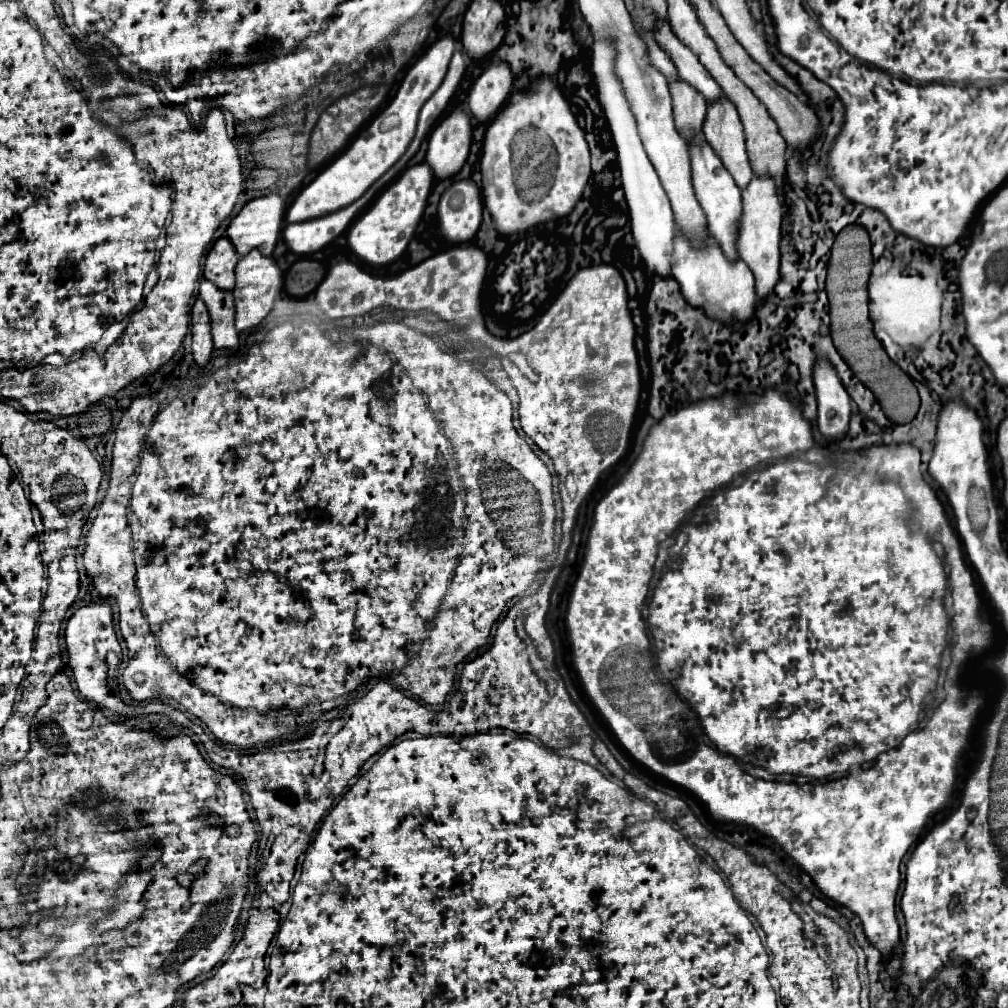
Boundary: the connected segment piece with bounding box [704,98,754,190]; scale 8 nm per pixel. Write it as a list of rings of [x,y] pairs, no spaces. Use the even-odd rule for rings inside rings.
[[[718,100],[708,108],[704,122],[706,142],[712,146],[716,156],[722,160],[724,168],[730,172],[734,182],[744,190],[752,180],[752,168],[746,154],[746,138],[744,126],[734,104],[726,100]]]

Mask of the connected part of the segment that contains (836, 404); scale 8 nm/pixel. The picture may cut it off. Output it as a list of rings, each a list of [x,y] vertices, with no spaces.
[[[820,358],[814,366],[814,386],[818,396],[818,430],[824,438],[838,440],[846,436],[850,422],[850,402],[836,370],[830,362]]]

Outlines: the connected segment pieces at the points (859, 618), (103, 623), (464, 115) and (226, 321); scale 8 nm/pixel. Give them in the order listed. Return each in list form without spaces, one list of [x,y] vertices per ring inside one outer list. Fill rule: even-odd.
[[[766,390],[764,396],[750,396],[750,398],[742,400],[742,402],[736,400],[736,396],[732,396],[732,394],[726,394],[726,396],[722,396],[720,400],[702,400],[702,402],[698,402],[698,404],[692,404],[690,408],[678,408],[678,410],[674,410],[672,414],[664,416],[656,426],[652,426],[652,430],[650,430],[650,434],[648,434],[648,438],[646,438],[646,442],[644,442],[644,450],[642,450],[642,453],[639,453],[636,462],[634,462],[634,464],[631,465],[630,470],[622,475],[622,478],[620,478],[620,480],[598,500],[594,507],[592,528],[590,528],[588,544],[586,544],[586,552],[584,552],[584,564],[582,564],[582,570],[580,570],[578,580],[576,580],[576,584],[574,584],[574,588],[572,588],[572,594],[570,594],[570,604],[568,604],[568,614],[566,614],[566,628],[568,628],[568,634],[570,634],[574,668],[576,668],[578,676],[580,676],[580,680],[582,680],[582,684],[584,684],[584,690],[586,690],[586,694],[590,696],[590,700],[594,702],[594,706],[598,708],[598,712],[604,716],[604,720],[606,720],[606,722],[610,724],[610,728],[614,730],[614,734],[616,734],[616,738],[623,749],[643,766],[650,768],[652,772],[656,772],[656,774],[668,778],[670,782],[674,782],[674,784],[678,784],[678,786],[684,786],[684,788],[692,790],[692,792],[694,792],[694,794],[696,794],[704,804],[708,804],[708,810],[710,810],[710,814],[712,814],[716,820],[730,820],[730,822],[734,820],[734,822],[744,822],[744,824],[748,824],[748,826],[754,826],[758,832],[762,832],[762,834],[766,834],[766,836],[772,836],[772,838],[774,838],[774,840],[776,840],[776,842],[778,842],[778,844],[780,844],[780,846],[782,846],[782,848],[784,848],[784,850],[794,858],[794,862],[796,862],[798,866],[802,866],[802,868],[804,868],[804,870],[814,878],[816,886],[818,886],[818,888],[820,888],[828,898],[832,898],[832,900],[844,904],[846,908],[850,908],[850,910],[852,910],[852,912],[862,920],[862,928],[864,928],[864,934],[866,934],[868,942],[870,942],[870,944],[872,944],[872,946],[882,954],[884,960],[888,960],[888,958],[892,956],[896,944],[900,942],[898,920],[896,920],[896,914],[894,914],[896,892],[898,892],[898,884],[900,884],[900,870],[898,870],[898,866],[900,866],[904,854],[908,852],[908,848],[916,842],[916,838],[920,836],[920,832],[922,832],[924,826],[928,824],[928,818],[934,816],[938,810],[942,810],[942,808],[948,806],[948,802],[950,802],[950,794],[952,794],[954,784],[956,784],[956,778],[958,778],[958,768],[960,768],[960,764],[964,762],[964,756],[962,756],[962,754],[966,752],[966,746],[968,746],[968,740],[970,740],[970,734],[972,734],[974,722],[976,722],[978,712],[980,712],[980,708],[982,708],[982,704],[984,704],[984,702],[982,702],[982,696],[980,696],[976,690],[960,690],[960,684],[958,684],[954,679],[951,679],[952,676],[960,676],[963,667],[964,670],[966,670],[966,666],[970,664],[970,660],[974,660],[976,654],[984,652],[984,650],[992,644],[992,626],[982,618],[980,608],[982,608],[980,594],[978,594],[978,588],[976,588],[974,576],[972,576],[972,572],[968,570],[968,564],[966,564],[966,560],[964,560],[964,556],[962,556],[960,540],[958,540],[958,536],[954,534],[952,526],[948,524],[946,512],[944,512],[944,508],[942,508],[942,504],[940,504],[936,492],[934,492],[934,490],[924,482],[924,478],[922,478],[922,472],[920,472],[920,452],[918,452],[918,448],[912,446],[912,444],[900,444],[899,446],[898,444],[889,443],[888,445],[876,444],[872,446],[872,448],[868,448],[868,450],[840,451],[829,450],[825,446],[820,447],[816,442],[814,445],[814,438],[812,438],[812,432],[810,432],[810,424],[808,424],[808,420],[802,418],[802,412],[800,412],[796,406],[792,406],[792,404],[790,404],[782,394],[778,394],[776,390]],[[754,466],[759,467],[760,470],[757,470],[756,472],[752,472],[751,470],[746,475],[746,480],[742,482],[742,486],[728,488],[726,492],[716,494],[714,498],[710,498],[710,496],[714,494],[716,488],[730,484],[734,478],[742,476],[744,472],[748,472],[748,470],[754,468]],[[868,472],[876,472],[880,478],[884,478],[884,480],[894,480],[896,484],[894,484],[894,482],[882,482],[882,480],[878,480],[874,474],[868,474]],[[910,512],[914,514],[914,518],[916,518],[918,522],[914,522],[914,518],[912,518]],[[678,526],[680,526],[680,530],[678,530],[678,534],[676,534],[676,542],[674,542],[674,546],[672,546],[670,552],[668,552],[670,556],[668,556],[668,560],[666,560],[664,574],[662,574],[658,586],[654,588],[654,596],[652,596],[650,606],[648,606],[648,612],[650,612],[650,614],[648,614],[648,628],[650,628],[650,632],[652,632],[652,636],[654,636],[654,646],[656,646],[656,652],[658,652],[658,668],[662,670],[664,678],[666,678],[666,680],[668,680],[668,682],[678,690],[678,692],[674,692],[674,688],[670,688],[670,684],[658,682],[660,678],[658,678],[658,674],[656,674],[656,666],[654,666],[652,640],[650,640],[648,630],[646,630],[646,620],[642,618],[642,608],[644,608],[644,604],[646,604],[646,598],[648,598],[646,592],[648,592],[650,580],[652,580],[652,576],[654,576],[654,562],[656,562],[656,556],[658,556],[658,546],[660,546],[662,540],[666,540],[668,536],[672,536],[672,534],[676,532]],[[924,534],[926,534],[930,540],[938,540],[938,542],[944,546],[944,562],[948,564],[948,588],[950,588],[950,592],[954,594],[954,606],[950,608],[950,614],[952,614],[952,622],[950,622],[950,626],[952,626],[952,636],[950,636],[952,661],[946,676],[946,681],[951,681],[950,683],[946,683],[945,686],[945,690],[948,692],[948,694],[946,694],[946,700],[944,700],[944,702],[934,710],[934,714],[930,716],[930,722],[928,722],[922,730],[916,730],[918,724],[920,724],[922,712],[925,712],[928,708],[928,704],[934,701],[934,688],[936,688],[936,680],[938,680],[940,654],[942,654],[942,650],[944,650],[944,646],[946,646],[946,632],[948,632],[948,618],[946,618],[946,610],[944,610],[944,604],[942,604],[942,598],[944,598],[944,594],[946,594],[946,570],[944,570],[944,562],[942,562],[942,558],[934,552],[932,542],[930,542]],[[678,694],[680,694],[684,700],[688,700],[688,704],[686,704],[684,700],[680,700]],[[702,726],[704,726],[704,732],[708,734],[708,738],[712,740],[712,744],[714,744],[718,750],[724,750],[726,754],[732,754],[732,756],[736,756],[736,758],[742,760],[742,762],[750,762],[750,764],[764,766],[764,768],[768,768],[772,774],[790,772],[790,774],[802,774],[802,776],[812,776],[812,778],[828,778],[828,776],[834,776],[834,774],[846,774],[846,772],[850,772],[850,774],[846,774],[846,776],[842,776],[842,778],[828,780],[828,782],[808,782],[808,784],[778,782],[778,780],[762,780],[762,778],[756,778],[756,776],[750,776],[748,772],[744,772],[744,770],[742,770],[742,764],[740,764],[738,760],[734,760],[732,756],[724,756],[724,754],[718,752],[714,746],[704,744],[704,732],[702,732]],[[866,762],[872,762],[872,766],[870,766],[870,768],[860,768],[860,766],[866,764]]]
[[[94,604],[80,608],[72,614],[66,626],[66,648],[68,648],[68,664],[72,668],[76,686],[80,694],[88,700],[98,704],[100,708],[106,708],[110,704],[110,688],[106,682],[106,654],[116,652],[120,654],[120,644],[114,634],[114,624],[112,624],[112,610],[108,604]]]
[[[454,108],[430,134],[426,164],[438,178],[454,176],[466,162],[472,142],[472,116],[466,108]]]
[[[200,280],[198,296],[204,300],[210,320],[212,338],[216,348],[236,348],[238,332],[234,328],[234,298],[230,290],[222,290],[208,280]]]

